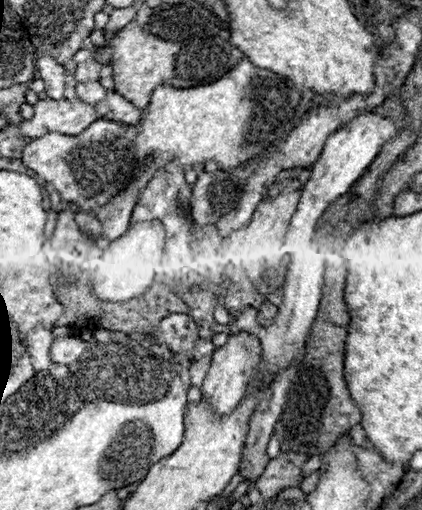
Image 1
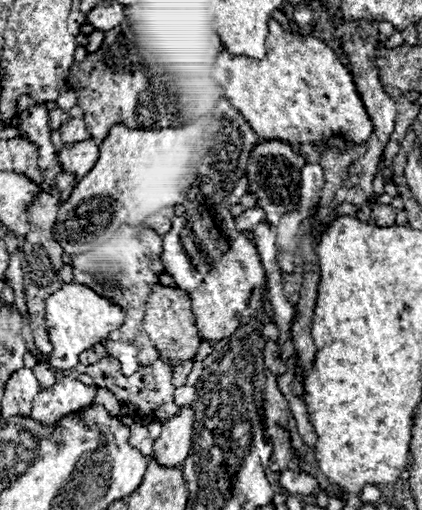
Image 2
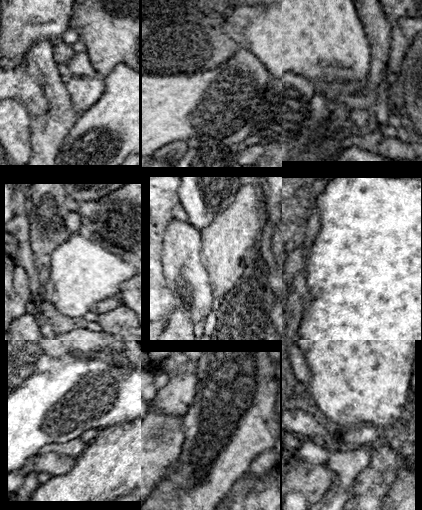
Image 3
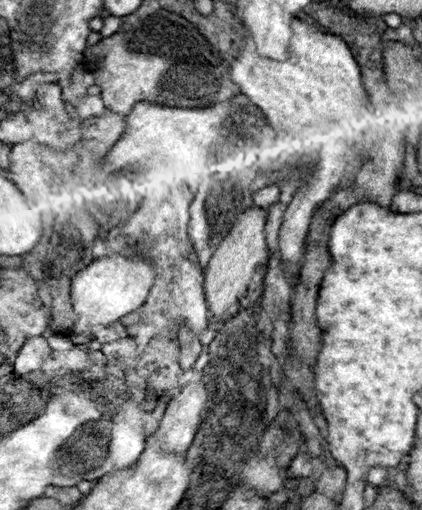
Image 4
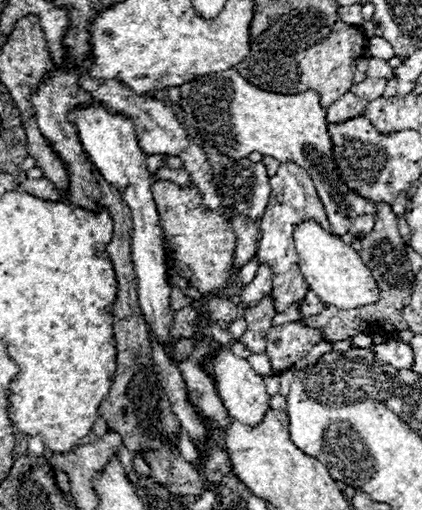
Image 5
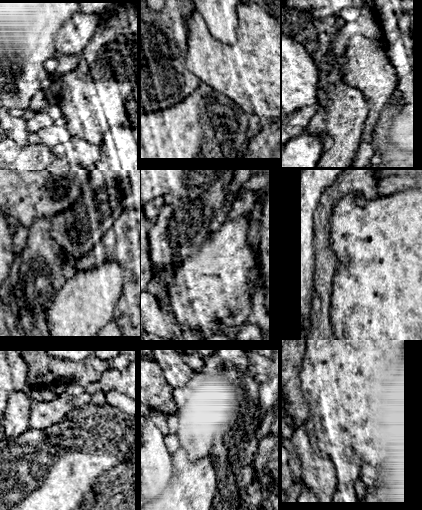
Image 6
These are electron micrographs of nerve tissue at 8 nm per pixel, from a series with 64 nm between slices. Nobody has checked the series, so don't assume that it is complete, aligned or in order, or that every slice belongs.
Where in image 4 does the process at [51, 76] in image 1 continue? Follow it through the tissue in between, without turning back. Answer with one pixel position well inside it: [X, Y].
[49, 94]

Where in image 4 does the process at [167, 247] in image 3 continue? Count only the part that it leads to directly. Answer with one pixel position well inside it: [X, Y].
[186, 299]

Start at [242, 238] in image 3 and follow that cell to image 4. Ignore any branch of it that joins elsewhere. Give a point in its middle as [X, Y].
[237, 273]

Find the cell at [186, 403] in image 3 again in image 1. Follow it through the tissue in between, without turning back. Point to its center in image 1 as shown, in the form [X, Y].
[232, 369]

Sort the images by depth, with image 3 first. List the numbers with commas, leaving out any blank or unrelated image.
3, 2, 4, 6, 5, 1

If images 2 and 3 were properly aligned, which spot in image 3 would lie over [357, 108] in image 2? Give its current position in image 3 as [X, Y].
[357, 36]

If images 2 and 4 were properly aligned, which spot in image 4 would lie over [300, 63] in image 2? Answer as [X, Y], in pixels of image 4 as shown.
[318, 62]

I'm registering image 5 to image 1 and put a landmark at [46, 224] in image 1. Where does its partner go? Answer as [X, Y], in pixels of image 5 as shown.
[407, 225]

